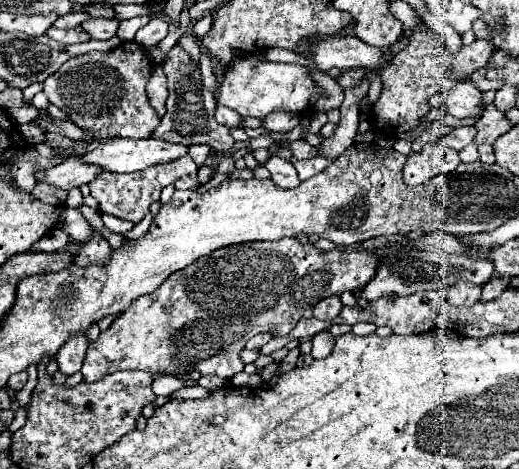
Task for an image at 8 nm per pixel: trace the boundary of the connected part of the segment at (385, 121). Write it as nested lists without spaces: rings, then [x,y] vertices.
[[[429,28],[415,30],[415,32],[411,32],[409,38],[411,38],[409,46],[403,52],[399,52],[397,56],[393,56],[391,62],[387,66],[383,66],[383,70],[379,70],[379,76],[383,82],[383,92],[381,92],[381,98],[373,104],[373,116],[375,116],[377,128],[387,134],[401,134],[401,132],[415,128],[419,124],[419,120],[429,112],[429,100],[431,100],[431,96],[435,96],[439,92],[443,76],[447,72],[451,74],[451,78],[455,82],[469,80],[469,76],[475,70],[487,66],[487,62],[491,60],[491,54],[495,50],[495,46],[491,46],[491,42],[475,40],[473,44],[463,44],[459,48],[459,52],[449,52],[443,38],[435,32],[431,32]]]

